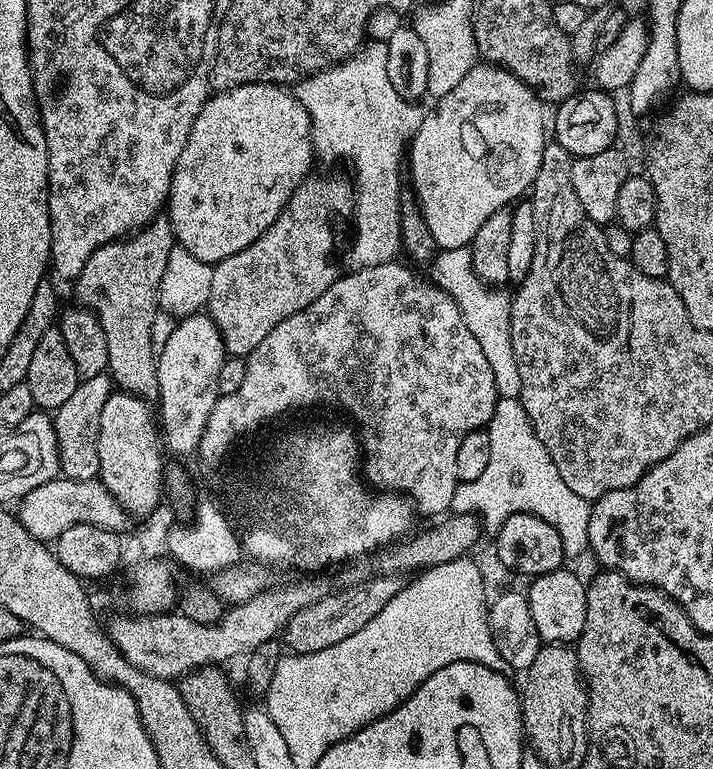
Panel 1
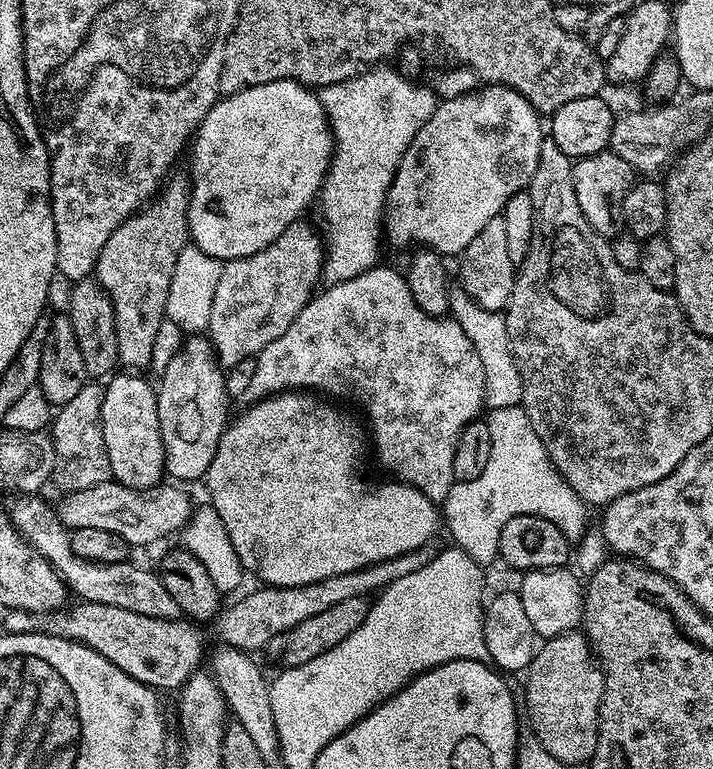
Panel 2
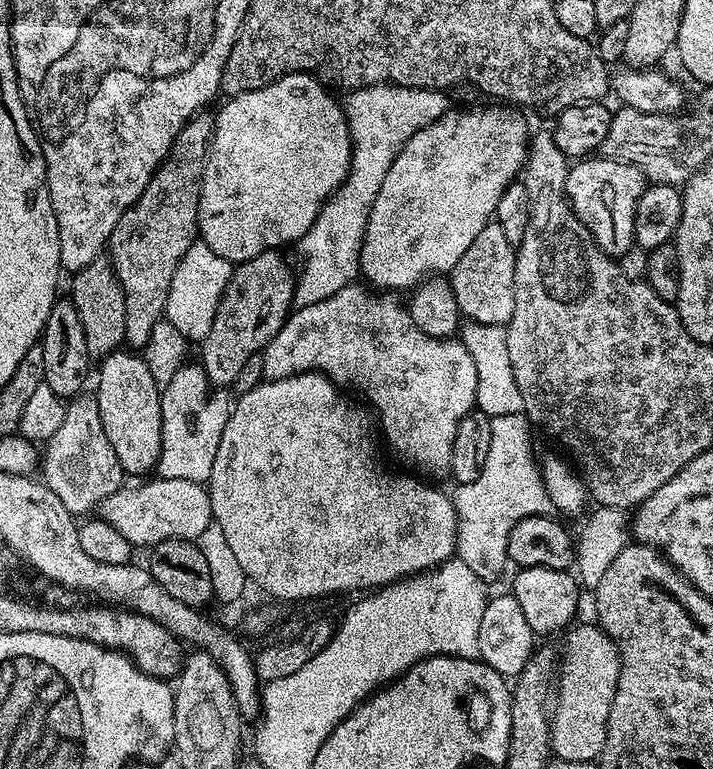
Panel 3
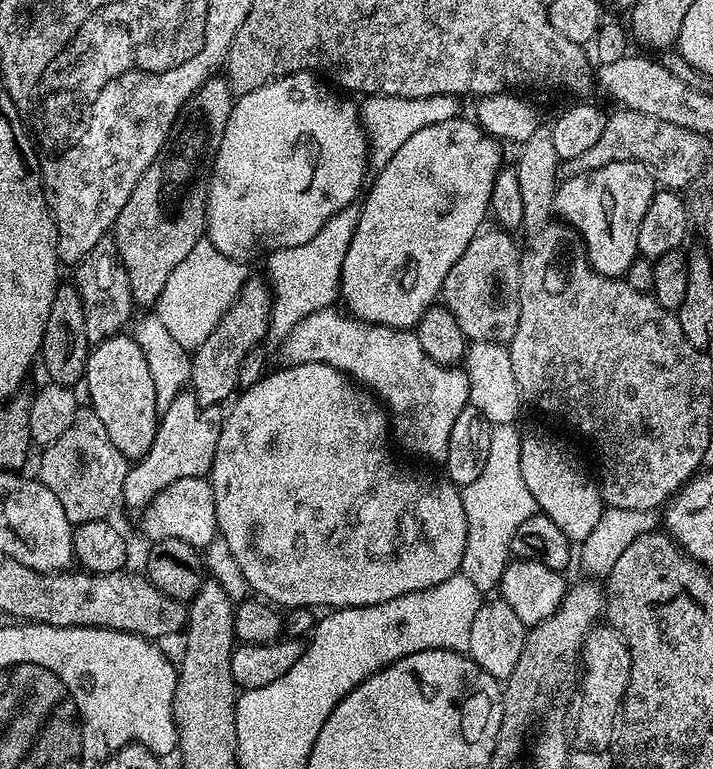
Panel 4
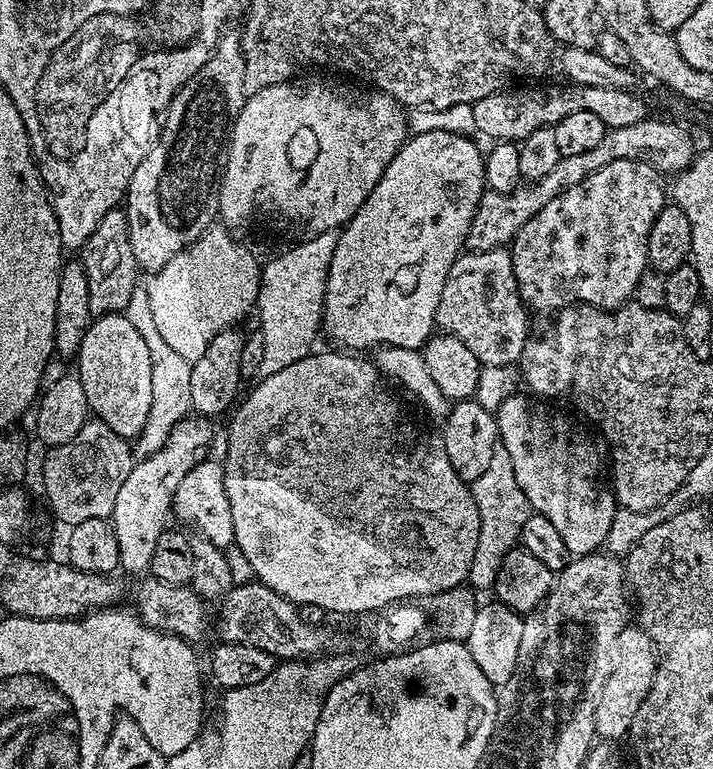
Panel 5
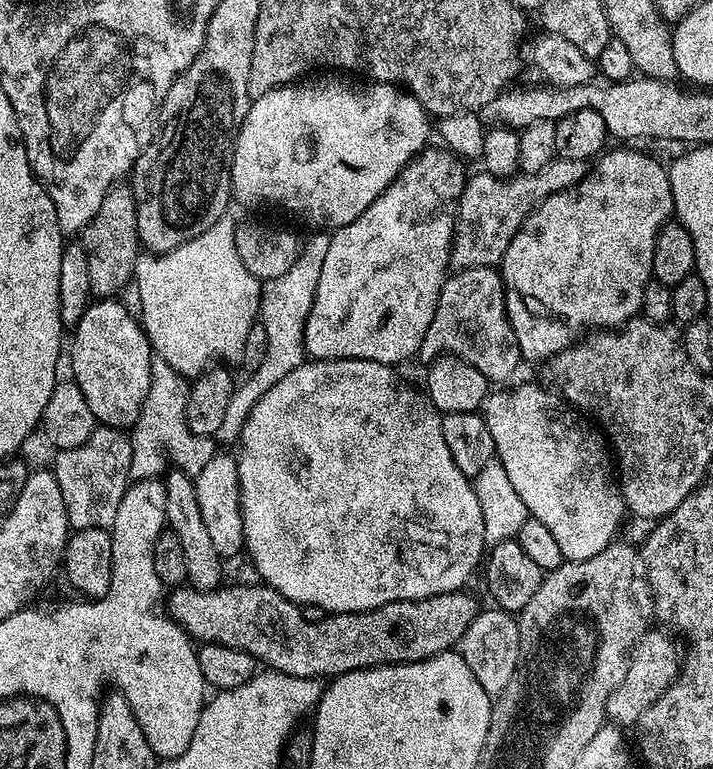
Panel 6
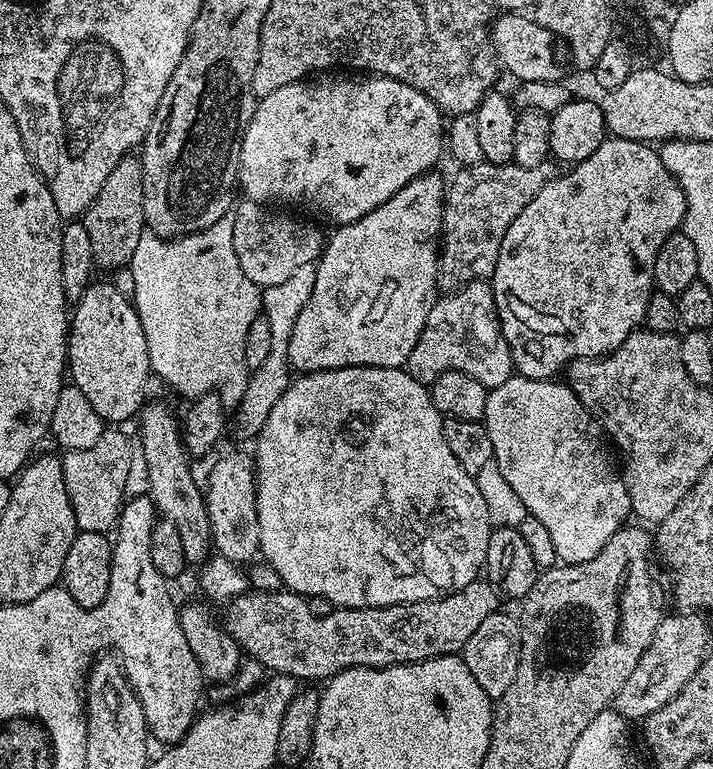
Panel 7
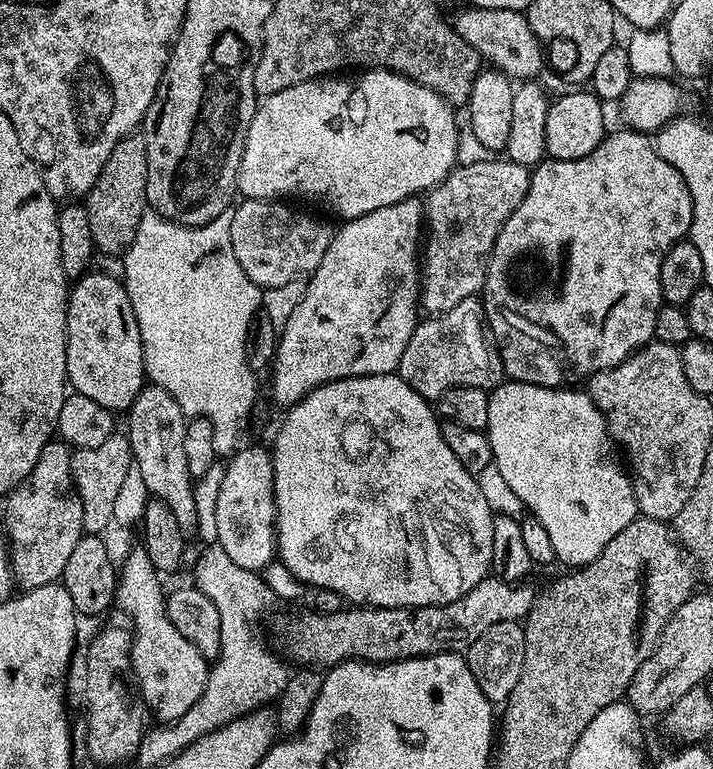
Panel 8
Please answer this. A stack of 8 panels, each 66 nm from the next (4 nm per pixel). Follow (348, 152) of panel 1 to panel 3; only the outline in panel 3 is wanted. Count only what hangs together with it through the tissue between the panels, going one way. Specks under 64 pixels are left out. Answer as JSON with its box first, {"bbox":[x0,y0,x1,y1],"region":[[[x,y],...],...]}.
{"bbox":[294,88,403,308],"region":[[[353,88],[345,96],[348,97],[343,97],[342,107],[352,139],[352,165],[348,177],[329,196],[318,218],[314,218],[314,226],[310,226],[308,233],[295,245],[294,251],[300,255],[300,268],[298,264],[295,273],[295,303],[301,308],[338,294],[338,290],[357,279],[360,247],[374,198],[403,146],[396,144],[396,140],[372,140],[372,96],[368,96],[365,88]]]}

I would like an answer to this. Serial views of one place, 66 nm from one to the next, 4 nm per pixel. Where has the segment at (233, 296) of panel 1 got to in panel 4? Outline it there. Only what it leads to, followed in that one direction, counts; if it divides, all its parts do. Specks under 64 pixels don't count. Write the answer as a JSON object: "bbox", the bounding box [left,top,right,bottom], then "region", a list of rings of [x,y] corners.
{"bbox":[190,278,272,406],"region":[[[249,278],[242,286],[238,299],[229,306],[226,314],[222,314],[218,326],[210,330],[210,338],[206,338],[206,342],[202,342],[191,353],[190,390],[201,406],[212,406],[208,404],[220,404],[223,400],[233,399],[238,388],[238,369],[242,366],[242,358],[246,358],[250,350],[261,347],[268,335],[268,323],[271,320],[272,289],[267,279]]]}

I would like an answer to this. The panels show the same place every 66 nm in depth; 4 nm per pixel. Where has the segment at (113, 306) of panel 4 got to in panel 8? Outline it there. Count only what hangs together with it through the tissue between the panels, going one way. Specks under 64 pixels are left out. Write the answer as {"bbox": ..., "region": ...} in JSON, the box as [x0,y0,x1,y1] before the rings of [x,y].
{"bbox":[86,134,149,254],"region":[[[133,134],[118,142],[102,170],[102,174],[94,182],[94,186],[88,191],[86,207],[90,214],[90,230],[94,234],[94,245],[104,254],[123,254],[128,251],[134,242],[134,234],[138,234],[138,222],[144,217],[149,207],[146,194],[146,182],[148,181],[148,143],[143,135]]]}

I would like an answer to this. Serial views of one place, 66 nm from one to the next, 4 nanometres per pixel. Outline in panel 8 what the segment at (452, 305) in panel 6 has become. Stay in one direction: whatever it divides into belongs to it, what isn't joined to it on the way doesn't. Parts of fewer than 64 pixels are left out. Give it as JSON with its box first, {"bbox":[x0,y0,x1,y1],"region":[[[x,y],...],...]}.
{"bbox":[398,296,505,402],"region":[[[476,296],[458,302],[454,310],[429,315],[417,323],[400,359],[398,375],[429,402],[439,401],[452,388],[491,390],[505,379],[500,353],[486,331],[484,309]]]}

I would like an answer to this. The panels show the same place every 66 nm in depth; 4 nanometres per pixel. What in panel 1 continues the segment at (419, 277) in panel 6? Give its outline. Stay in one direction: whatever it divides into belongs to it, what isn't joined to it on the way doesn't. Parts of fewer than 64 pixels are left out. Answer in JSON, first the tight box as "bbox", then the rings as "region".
{"bbox":[406,62,546,249],"region":[[[487,62],[475,64],[454,90],[436,101],[432,113],[423,117],[420,128],[410,139],[406,168],[412,171],[410,187],[416,193],[416,201],[426,218],[426,226],[430,226],[437,249],[466,248],[494,210],[509,207],[531,189],[538,166],[542,166],[542,150],[546,143],[545,105],[522,78],[503,66]]]}

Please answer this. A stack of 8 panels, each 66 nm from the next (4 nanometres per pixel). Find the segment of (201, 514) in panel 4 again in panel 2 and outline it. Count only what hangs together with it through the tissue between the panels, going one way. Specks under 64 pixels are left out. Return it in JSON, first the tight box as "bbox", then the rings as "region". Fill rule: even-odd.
{"bbox":[59,478,194,546],"region":[[[109,478],[90,490],[67,493],[60,504],[59,523],[69,530],[94,527],[106,530],[120,537],[128,546],[152,544],[171,532],[179,533],[192,518],[194,504],[188,501],[183,487],[172,482],[164,482],[155,488],[127,488]],[[176,487],[176,488],[175,488]]]}

